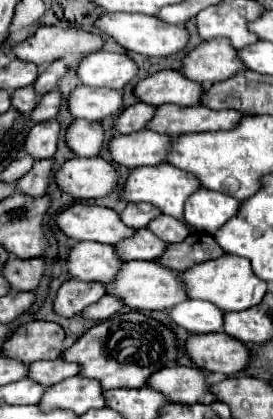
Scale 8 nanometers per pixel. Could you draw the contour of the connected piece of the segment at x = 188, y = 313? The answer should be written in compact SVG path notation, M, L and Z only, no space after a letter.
M183 301L167 309L173 325L189 333L215 333L223 327L223 311L207 301Z

